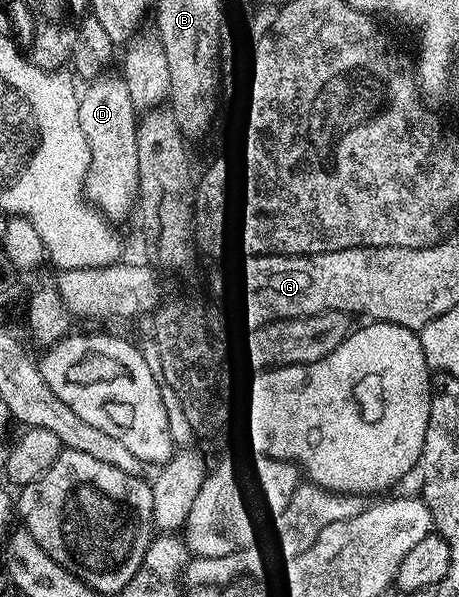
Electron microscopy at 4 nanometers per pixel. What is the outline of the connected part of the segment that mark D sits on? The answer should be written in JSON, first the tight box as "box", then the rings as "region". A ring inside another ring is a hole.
{"box":[76,74,136,221],"region":[[[121,74],[102,75],[94,79],[86,87],[83,95],[79,94],[76,99],[76,110],[78,113],[78,125],[80,133],[86,142],[88,158],[86,160],[86,173],[82,180],[81,190],[89,206],[102,212],[107,220],[115,221],[127,214],[131,209],[132,196],[135,190],[136,161],[134,160],[134,144],[132,142],[132,119],[130,111],[132,104],[126,94],[126,83]]]}

